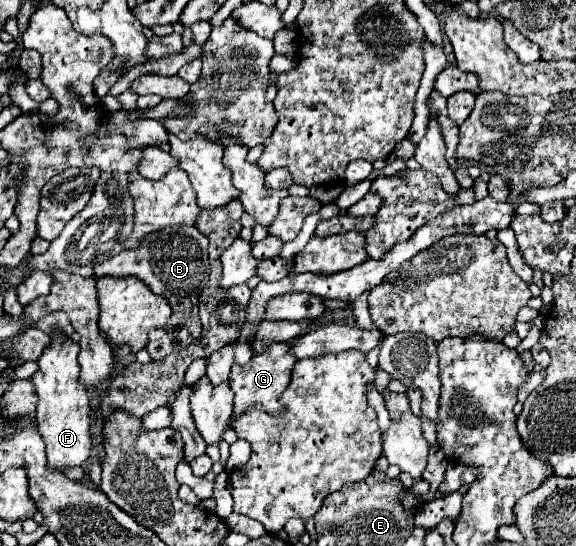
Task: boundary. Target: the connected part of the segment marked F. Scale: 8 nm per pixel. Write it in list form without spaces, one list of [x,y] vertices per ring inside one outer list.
[[[63,334],[53,336],[51,346],[37,360],[39,372],[33,376],[37,388],[37,430],[45,440],[47,466],[53,470],[67,470],[71,466],[85,466],[91,456],[91,420],[89,420],[89,396],[83,384],[79,384],[79,344],[73,344],[71,338]]]

